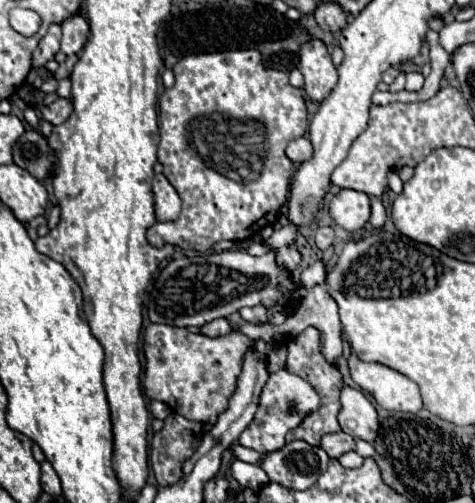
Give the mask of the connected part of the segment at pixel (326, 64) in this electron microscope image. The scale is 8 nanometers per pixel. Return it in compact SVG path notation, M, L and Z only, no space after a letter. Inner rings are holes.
M309 40L299 50L299 70L305 76L305 92L313 102L323 102L337 84L337 68L323 40Z

